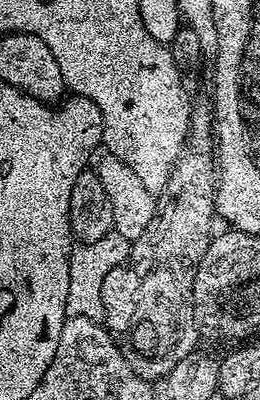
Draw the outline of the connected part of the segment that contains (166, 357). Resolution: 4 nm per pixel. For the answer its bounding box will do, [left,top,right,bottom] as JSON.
[103,99,218,381]

